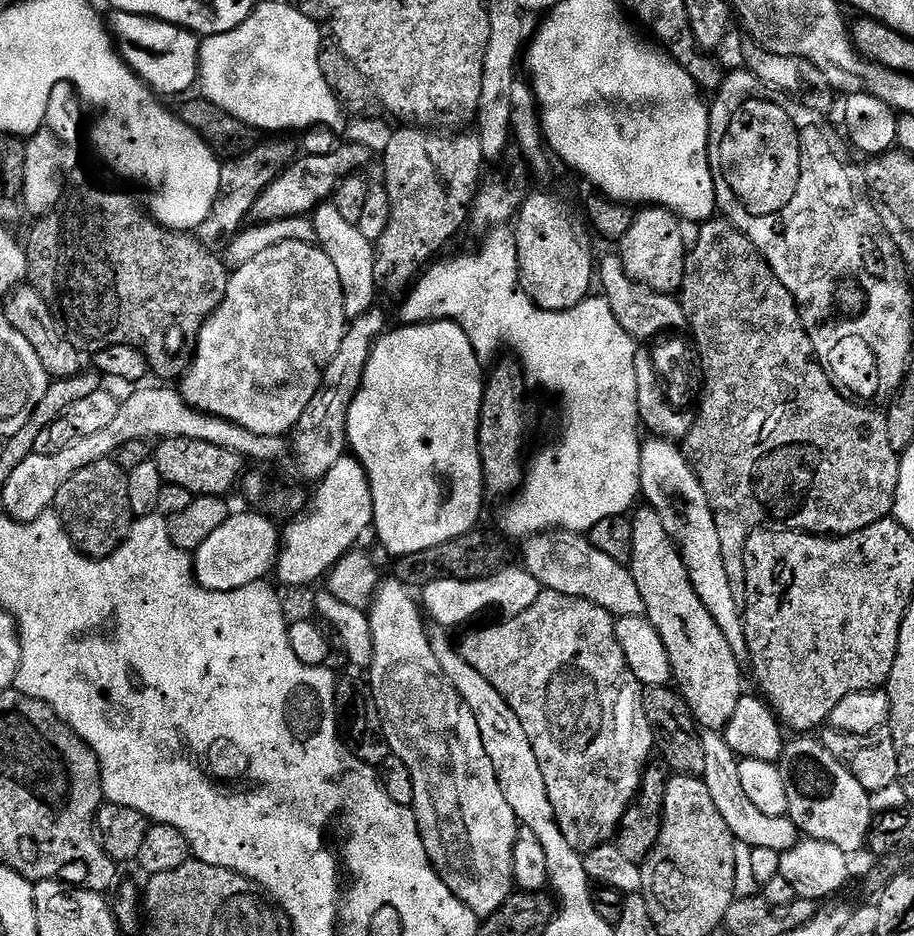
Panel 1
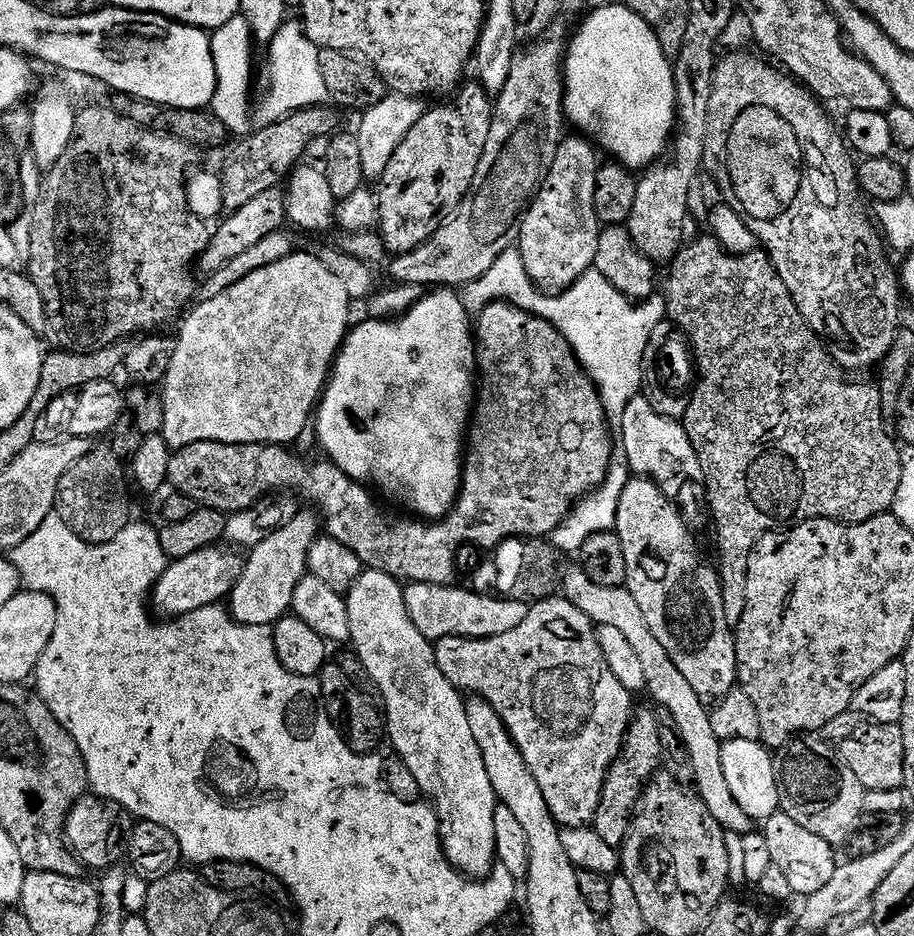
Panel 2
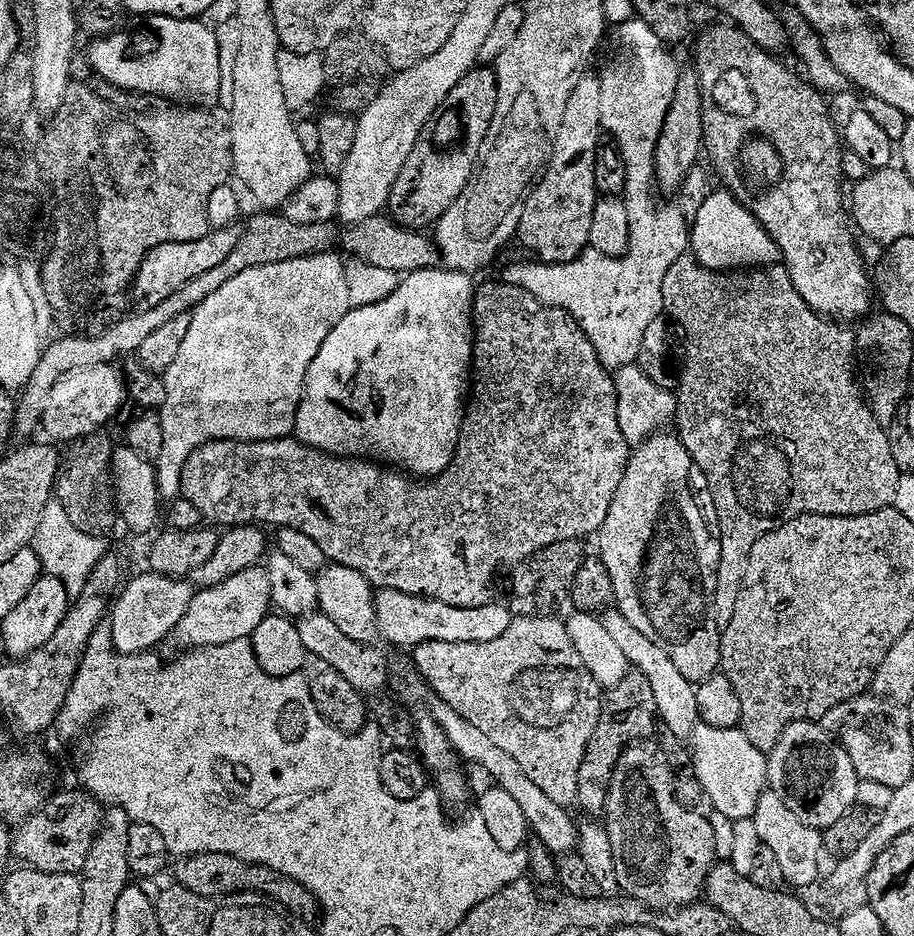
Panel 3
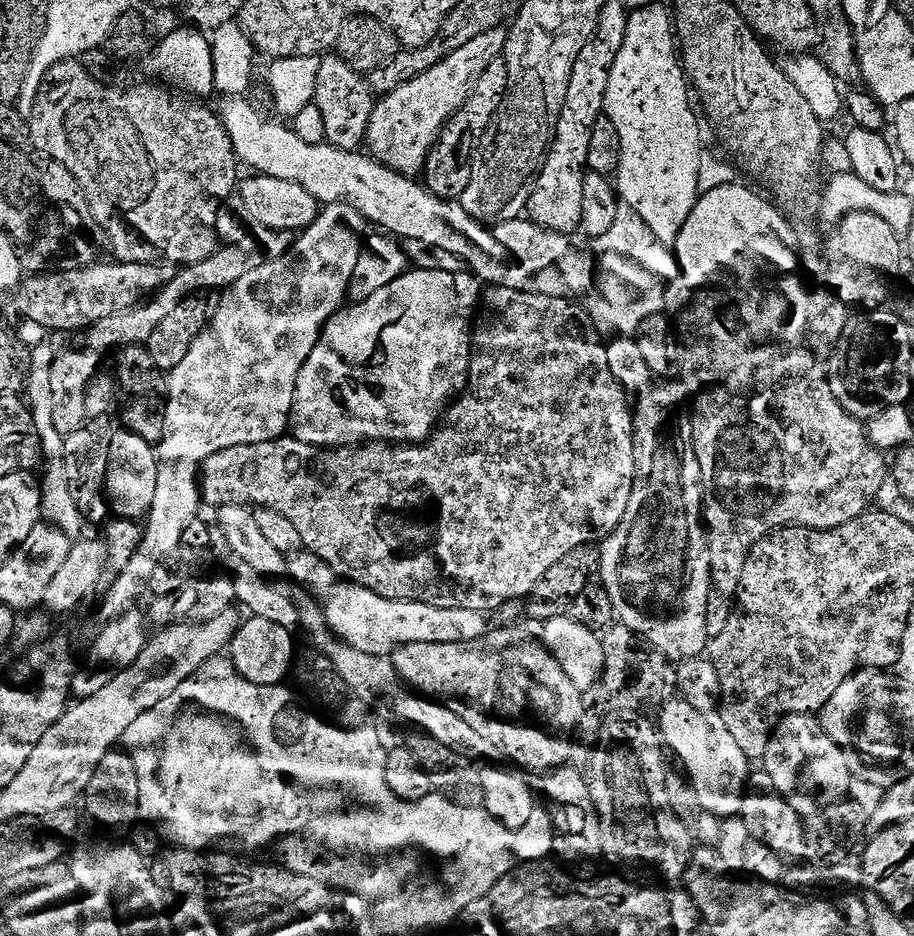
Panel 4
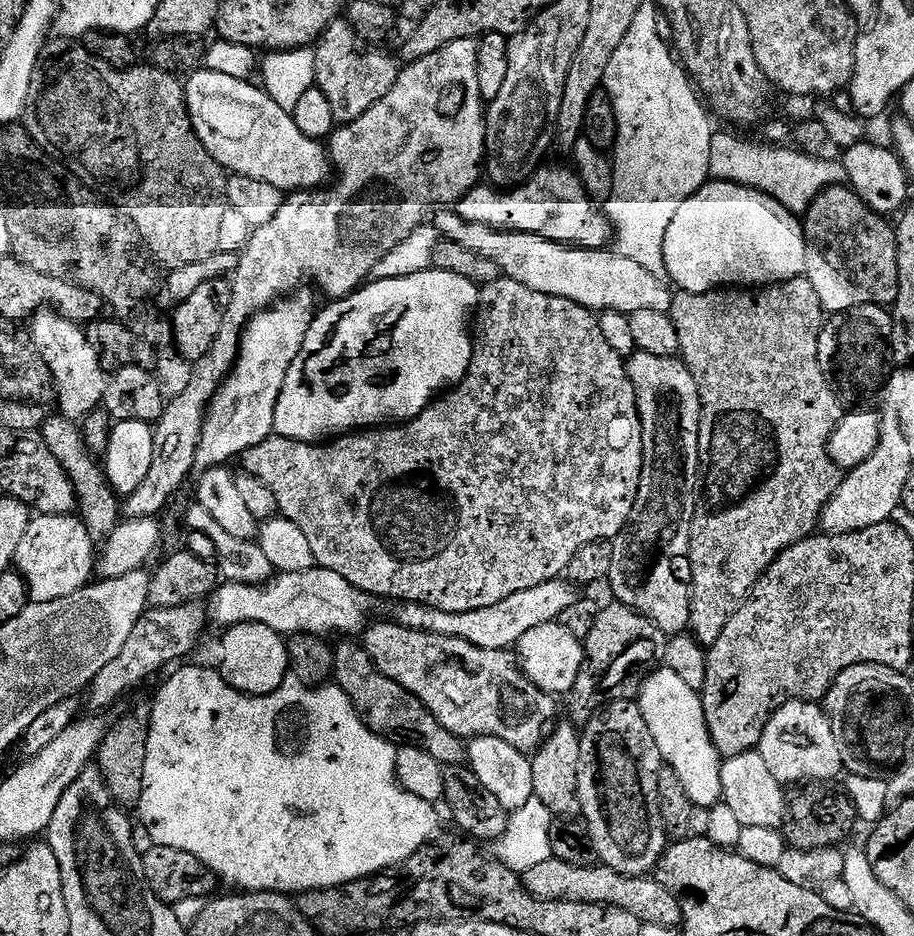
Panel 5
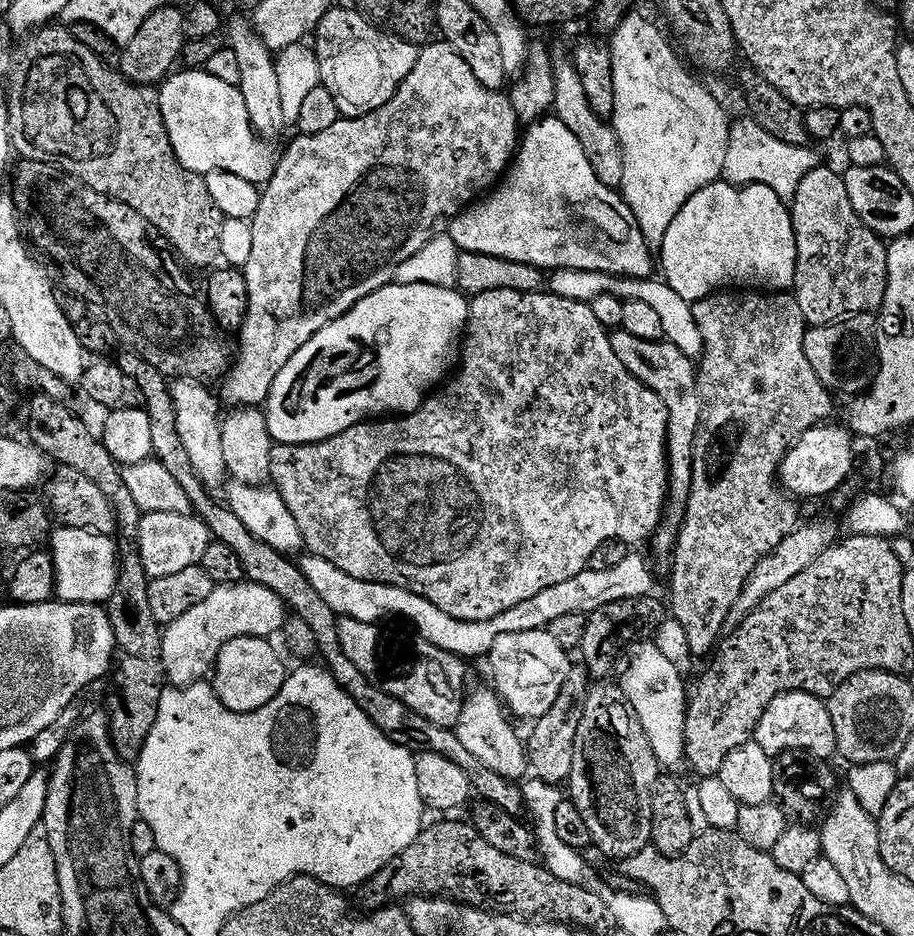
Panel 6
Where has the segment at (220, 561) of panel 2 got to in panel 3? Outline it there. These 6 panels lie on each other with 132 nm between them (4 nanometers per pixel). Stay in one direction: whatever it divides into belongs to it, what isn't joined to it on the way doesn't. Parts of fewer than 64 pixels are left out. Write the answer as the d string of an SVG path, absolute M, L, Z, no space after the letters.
M151 570L145 576L136 576L125 583L115 597L114 609L110 614L112 647L123 656L139 656L156 650L160 643L167 641L190 610L194 588L187 579L163 576Z

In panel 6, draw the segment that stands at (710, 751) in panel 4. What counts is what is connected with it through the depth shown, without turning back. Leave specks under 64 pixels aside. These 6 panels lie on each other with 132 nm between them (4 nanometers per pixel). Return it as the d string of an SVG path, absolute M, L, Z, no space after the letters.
M652 642L639 645L636 657L628 664L624 672L622 687L634 714L638 714L638 722L642 722L642 730L646 730L646 738L650 738L650 746L665 769L676 768L685 763L684 727L688 713L689 695L684 694L685 677L674 665L669 663L665 655L660 654Z

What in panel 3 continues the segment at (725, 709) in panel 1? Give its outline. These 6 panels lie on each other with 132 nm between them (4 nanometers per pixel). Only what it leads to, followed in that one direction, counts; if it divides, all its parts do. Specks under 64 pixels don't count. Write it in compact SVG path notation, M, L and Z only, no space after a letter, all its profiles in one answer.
M661 430L649 440L645 440L629 455L628 465L622 478L622 486L618 486L618 494L614 494L614 502L610 506L610 514L606 514L606 522L600 527L598 541L600 540L600 552L598 558L610 570L610 582L614 582L614 594L616 595L615 607L638 630L638 634L646 634L650 642L662 646L666 654L670 657L670 662L678 666L682 673L682 678L686 678L691 684L700 685L704 680L720 672L720 637L722 630L716 621L716 583L718 582L718 566L720 565L720 541L708 529L708 524L704 521L704 516L700 513L700 508L696 505L696 500L692 497L692 488L688 485L688 479L694 473L692 455L686 450L686 446L680 441L679 435L668 433L668 430Z

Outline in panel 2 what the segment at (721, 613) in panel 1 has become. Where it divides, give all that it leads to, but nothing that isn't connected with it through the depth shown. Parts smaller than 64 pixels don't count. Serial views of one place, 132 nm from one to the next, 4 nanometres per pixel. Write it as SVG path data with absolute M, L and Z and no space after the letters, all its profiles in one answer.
M643 394L635 396L630 402L630 406L626 406L626 410L622 414L622 418L618 422L620 428L620 436L618 438L624 442L624 456L629 469L637 477L650 478L655 484L667 494L669 500L675 502L682 509L685 520L695 522L700 516L700 507L703 509L706 504L706 488L704 471L702 470L702 462L698 458L698 454L694 450L694 446L688 437L688 431L679 420L671 420L662 414L658 414L658 410L654 410L654 406L650 406L650 402Z

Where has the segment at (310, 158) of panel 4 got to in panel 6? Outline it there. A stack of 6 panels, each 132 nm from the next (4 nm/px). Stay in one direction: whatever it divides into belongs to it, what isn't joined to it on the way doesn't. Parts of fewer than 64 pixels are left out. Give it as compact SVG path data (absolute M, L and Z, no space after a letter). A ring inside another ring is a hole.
M206 70L183 71L169 75L158 88L160 109L170 134L172 152L178 162L186 166L186 170L197 172L205 178L212 172L229 172L238 174L238 178L246 178L246 182L257 186L267 184L268 179L276 172L278 156L277 153L272 153L272 148L268 145L271 143L261 139L252 127L250 114L246 110L246 98L242 98L239 87L230 82L222 82L222 78L214 78ZM571 268L570 270L556 270L551 273L550 291L553 296L561 296L564 300L591 302L599 296L617 296L622 301L641 300L647 302L662 317L662 330L667 343L678 346L678 350L682 350L682 354L686 354L693 362L699 361L704 354L702 330L698 330L698 322L694 322L692 304L683 300L678 294L674 294L672 287L663 279L635 280L629 276L607 276L604 272L583 272Z

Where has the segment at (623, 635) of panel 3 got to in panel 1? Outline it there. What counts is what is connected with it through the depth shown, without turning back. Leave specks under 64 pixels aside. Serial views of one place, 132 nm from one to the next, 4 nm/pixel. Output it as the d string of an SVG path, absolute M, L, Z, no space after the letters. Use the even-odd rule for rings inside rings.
M550 532L527 537L523 544L523 567L531 576L538 578L541 589L594 602L616 618L644 615L642 594L638 591L638 582L634 582L631 567L610 558L610 554L602 554L602 550L598 550L587 535ZM705 731L704 737L698 740L699 747L704 750L704 770L702 779L710 790L710 796L714 798L714 804L718 806L718 812L722 818L726 818L726 826L730 826L732 835L745 849L774 850L781 854L788 852L800 843L802 833L792 821L791 816L771 816L762 814L750 798L746 798L746 790L742 790L742 778L738 778L740 760L730 750L728 743L724 741L720 732Z

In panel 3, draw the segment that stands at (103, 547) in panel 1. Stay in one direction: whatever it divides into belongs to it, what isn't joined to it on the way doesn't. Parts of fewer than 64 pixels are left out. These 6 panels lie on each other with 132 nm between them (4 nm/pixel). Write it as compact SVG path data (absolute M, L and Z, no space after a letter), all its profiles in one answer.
M101 430L71 441L72 448L62 460L60 475L54 489L55 499L70 514L70 522L91 536L107 537L107 532L118 528L116 494L112 487L112 454L114 443L107 431Z

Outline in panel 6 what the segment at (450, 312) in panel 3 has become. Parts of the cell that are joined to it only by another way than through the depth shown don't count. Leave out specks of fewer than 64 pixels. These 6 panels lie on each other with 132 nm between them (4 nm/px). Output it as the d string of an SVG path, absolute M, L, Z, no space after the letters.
M393 282L362 298L362 302L342 314L342 318L318 330L318 334L314 334L314 338L282 366L282 374L274 378L266 405L268 432L273 441L278 444L317 444L373 418L417 412L461 359L469 307L469 297L463 292L429 284Z

